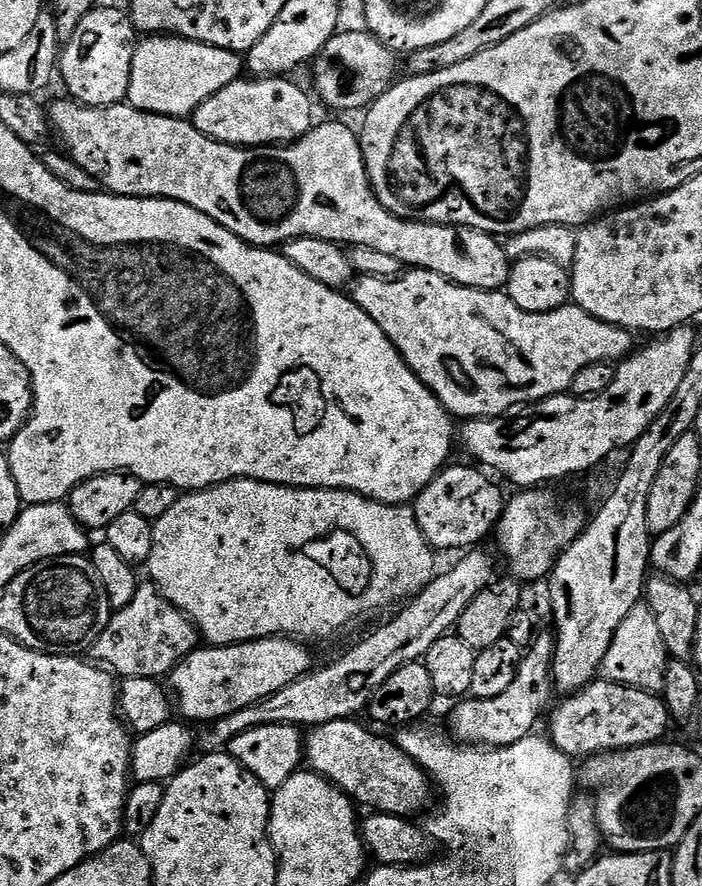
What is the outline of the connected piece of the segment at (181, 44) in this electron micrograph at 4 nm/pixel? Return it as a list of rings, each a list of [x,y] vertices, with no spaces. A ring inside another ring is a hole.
[[[152,34],[143,37],[135,48],[127,103],[143,112],[186,118],[202,102],[241,79],[245,68],[241,53],[182,39],[180,36]]]

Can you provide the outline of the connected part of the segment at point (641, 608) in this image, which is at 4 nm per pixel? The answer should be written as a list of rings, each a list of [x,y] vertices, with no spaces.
[[[641,602],[634,606],[634,610],[630,610],[630,614],[626,614],[626,618],[622,618],[622,626],[618,626],[610,642],[610,650],[606,650],[602,676],[605,680],[613,680],[615,684],[659,693],[664,686],[669,659],[658,622],[654,622],[654,614],[647,603]]]

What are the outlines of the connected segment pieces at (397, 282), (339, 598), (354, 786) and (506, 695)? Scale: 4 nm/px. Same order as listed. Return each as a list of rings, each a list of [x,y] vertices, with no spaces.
[[[424,268],[405,271],[395,278],[360,276],[351,288],[353,302],[382,326],[386,338],[390,338],[410,370],[414,370],[447,412],[456,418],[502,416],[522,404],[533,404],[567,393],[578,370],[594,366],[594,362],[619,362],[634,351],[633,333],[586,314],[586,310],[574,302],[549,312],[527,312],[508,297],[507,291],[483,292],[467,288]]]
[[[227,480],[225,484],[213,484],[211,488],[201,488],[181,495],[162,518],[154,521],[152,529],[154,550],[150,550],[146,565],[146,571],[152,575],[149,576],[151,583],[156,585],[175,608],[188,616],[201,637],[212,646],[245,644],[251,640],[279,635],[299,638],[304,642],[328,640],[331,636],[338,635],[347,624],[352,624],[371,612],[380,612],[391,604],[411,601],[438,572],[437,553],[422,534],[411,507],[379,504],[376,500],[367,500],[356,492],[342,492],[339,488],[287,488],[284,484],[267,484],[261,480]]]
[[[359,719],[339,720],[338,722],[326,722],[311,729],[306,736],[306,764],[319,776],[324,776],[334,786],[338,786],[357,805],[365,804],[368,810],[406,816],[419,817],[419,812],[427,806],[434,796],[434,784],[429,773],[416,760],[412,760],[401,750],[395,739],[379,736],[368,728],[360,725]]]
[[[537,635],[534,643],[523,653],[520,665],[518,666],[518,678],[503,692],[498,694],[498,698],[486,698],[477,700],[475,698],[464,698],[452,712],[448,724],[452,727],[451,735],[459,743],[465,746],[483,746],[485,748],[505,748],[514,742],[522,742],[527,736],[533,735],[537,731],[536,723],[540,720],[540,715],[549,711],[554,697],[554,681],[552,679],[552,655],[556,649],[556,641],[551,635]]]

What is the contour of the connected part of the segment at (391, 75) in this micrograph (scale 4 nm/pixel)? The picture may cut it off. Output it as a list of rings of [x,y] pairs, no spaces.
[[[345,30],[337,31],[336,35],[332,36],[330,38],[330,42],[326,42],[326,46],[323,48],[322,51],[320,51],[320,55],[317,56],[314,61],[314,69],[316,68],[316,92],[317,92],[317,93],[315,92],[315,95],[318,97],[318,100],[319,100],[318,95],[320,95],[320,100],[322,103],[329,104],[330,107],[337,108],[337,110],[340,112],[356,112],[356,111],[358,111],[357,113],[359,113],[361,110],[367,109],[378,98],[382,98],[382,94],[386,94],[388,92],[389,88],[392,87],[394,81],[397,79],[397,76],[398,76],[398,73],[396,73],[396,60],[398,60],[398,56],[397,56],[397,53],[393,52],[391,48],[388,48],[387,46],[385,46],[385,44],[383,44],[382,41],[379,40],[378,37],[372,35],[372,33],[367,30],[359,30],[360,32],[344,32],[344,31]]]

